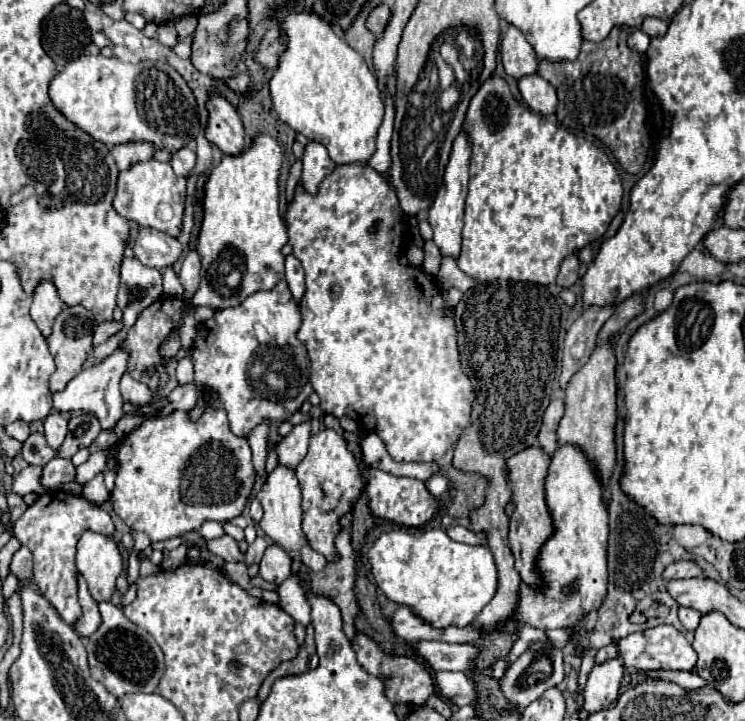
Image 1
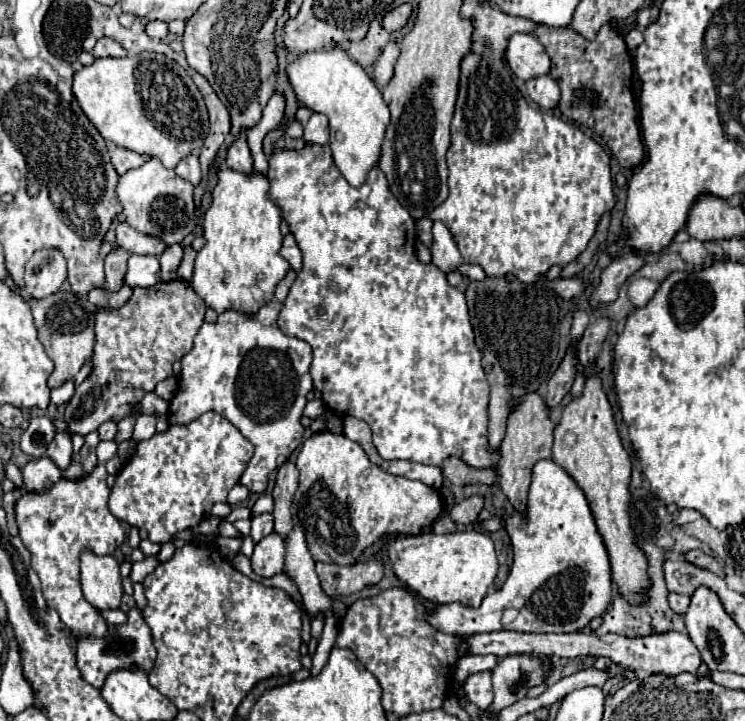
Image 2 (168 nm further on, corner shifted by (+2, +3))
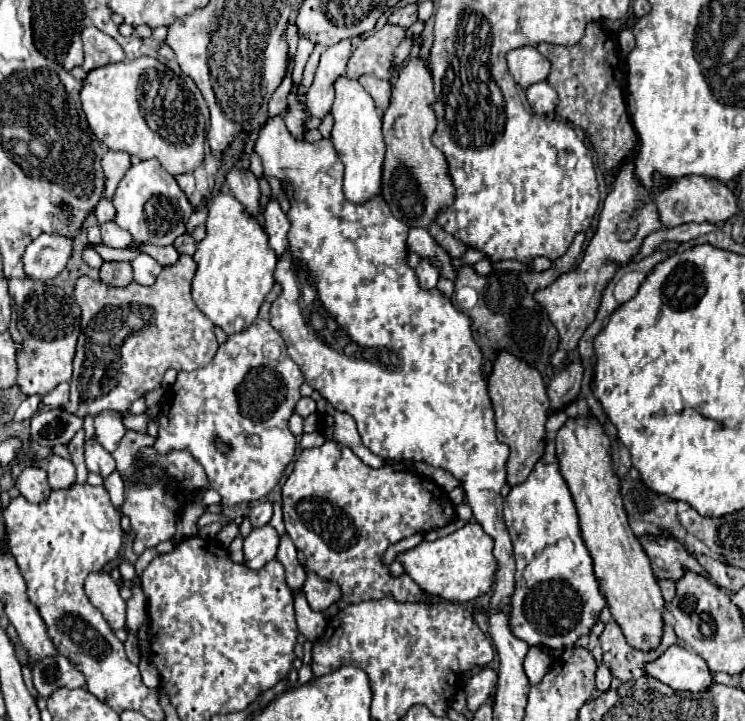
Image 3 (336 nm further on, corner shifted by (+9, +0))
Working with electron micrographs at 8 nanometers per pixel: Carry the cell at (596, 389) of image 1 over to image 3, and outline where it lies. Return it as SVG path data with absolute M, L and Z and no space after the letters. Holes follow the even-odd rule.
M593 416L567 418L565 426L561 426L555 434L555 446L561 474L577 506L581 536L595 564L599 590L607 600L613 620L621 626L633 648L657 648L661 640L661 612L665 600L657 586L657 578L651 572L651 562L629 526L621 498L621 480L613 470L611 442L607 434Z

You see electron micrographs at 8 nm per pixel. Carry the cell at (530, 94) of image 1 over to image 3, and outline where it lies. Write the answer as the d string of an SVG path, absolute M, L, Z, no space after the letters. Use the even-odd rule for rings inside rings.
M537 82L527 88L527 100L535 114L551 114L557 106L557 92L547 82Z

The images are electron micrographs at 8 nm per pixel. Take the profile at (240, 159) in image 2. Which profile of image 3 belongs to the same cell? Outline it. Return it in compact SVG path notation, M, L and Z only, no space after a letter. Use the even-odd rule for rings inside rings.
M233 168L227 174L227 184L233 192L233 196L247 208L249 214L257 214L259 212L259 186L257 186L257 178L253 176L253 172L249 168Z

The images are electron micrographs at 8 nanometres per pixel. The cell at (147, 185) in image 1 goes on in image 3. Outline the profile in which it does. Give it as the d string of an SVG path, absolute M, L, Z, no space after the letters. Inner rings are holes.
M143 160L125 172L115 190L113 206L117 210L115 222L127 230L135 242L149 242L157 246L169 246L175 238L183 236L185 224L193 214L193 206L189 204L185 192L157 160Z

